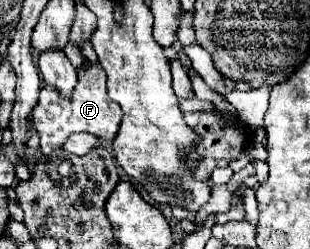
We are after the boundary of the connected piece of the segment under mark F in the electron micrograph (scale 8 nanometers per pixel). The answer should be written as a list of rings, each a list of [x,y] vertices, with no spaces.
[[[98,61],[82,63],[82,67],[78,69],[78,83],[70,99],[62,99],[62,95],[58,95],[54,87],[44,85],[40,89],[38,103],[32,111],[32,123],[34,129],[40,133],[42,153],[50,155],[54,149],[60,149],[72,133],[80,133],[80,131],[94,133],[104,141],[112,141],[118,131],[118,123],[122,121],[122,109],[114,105],[116,103],[110,101],[106,95],[106,71],[102,71],[102,65]]]

